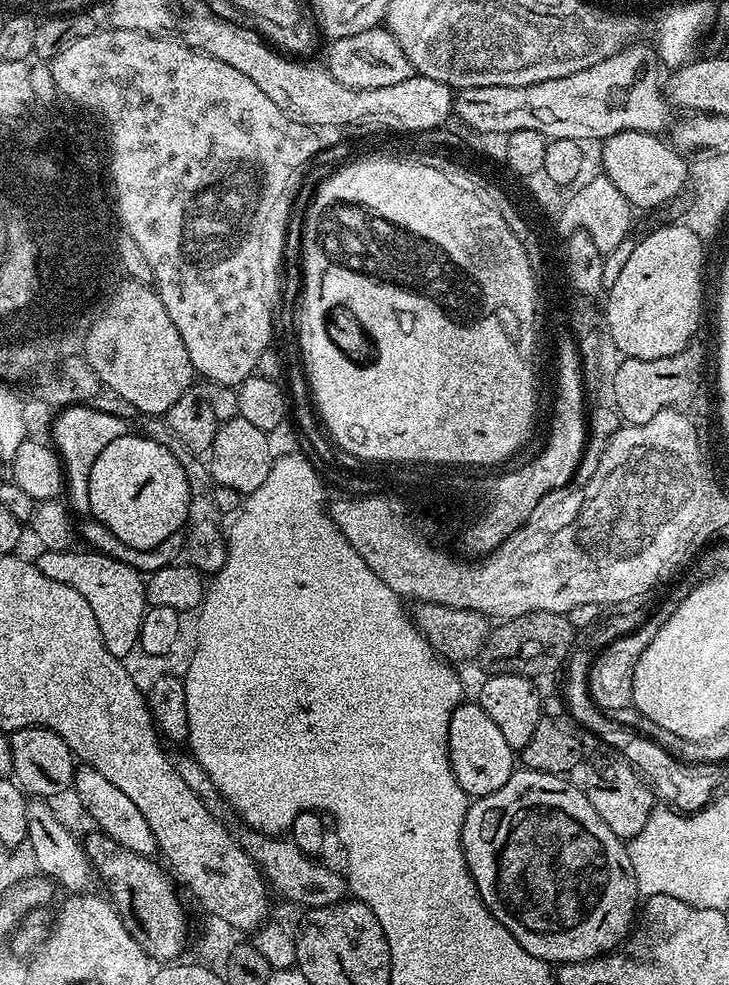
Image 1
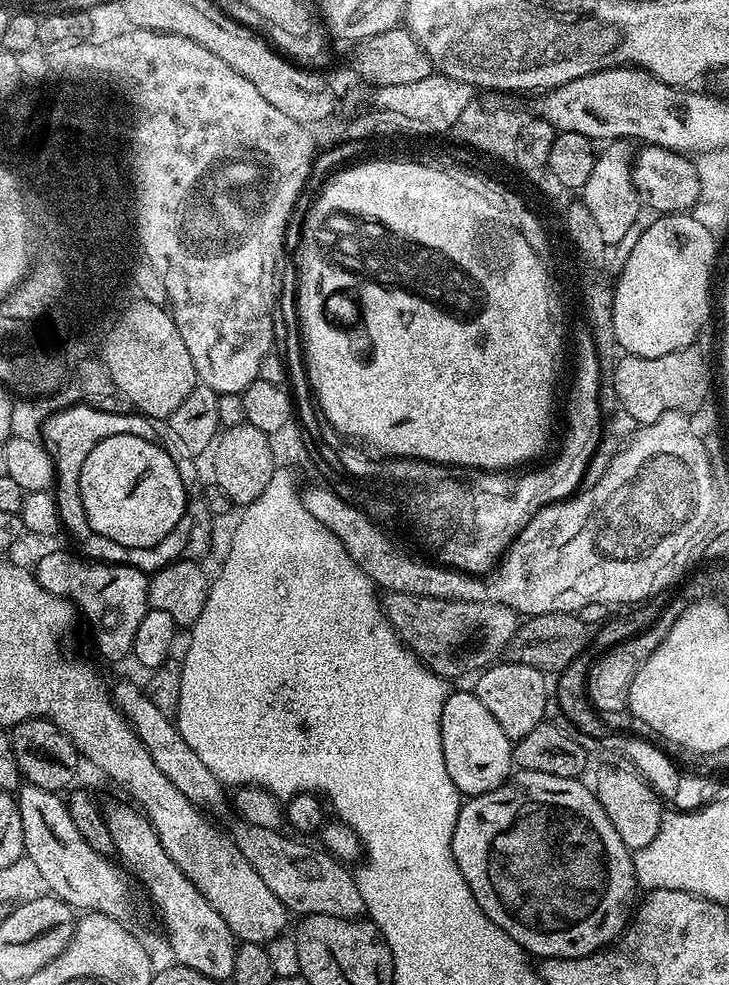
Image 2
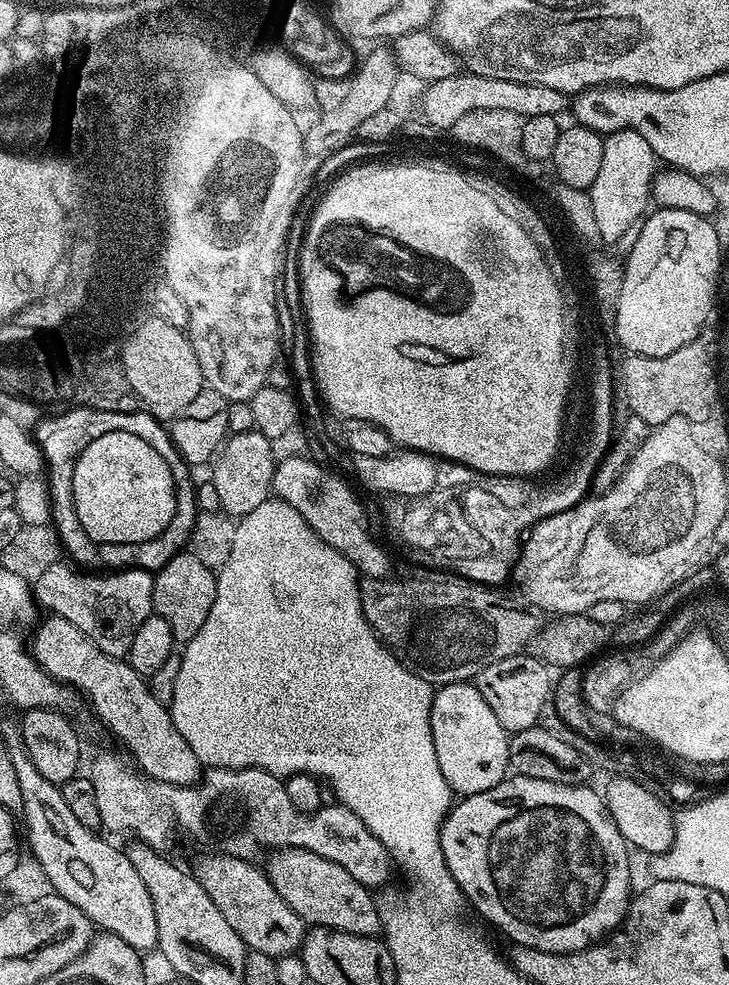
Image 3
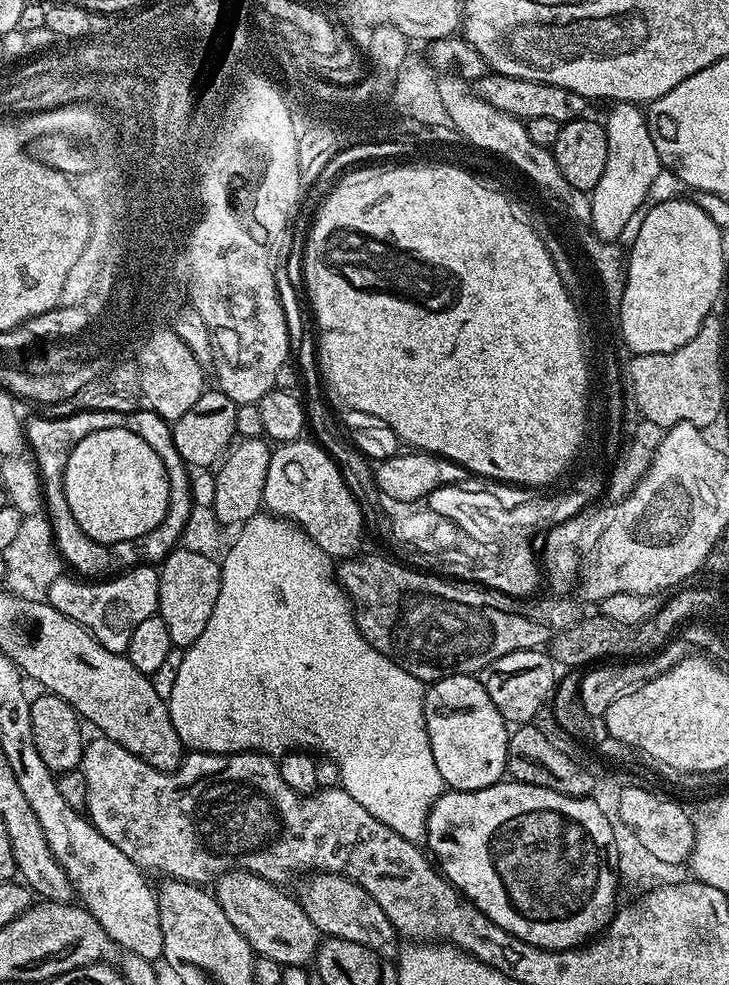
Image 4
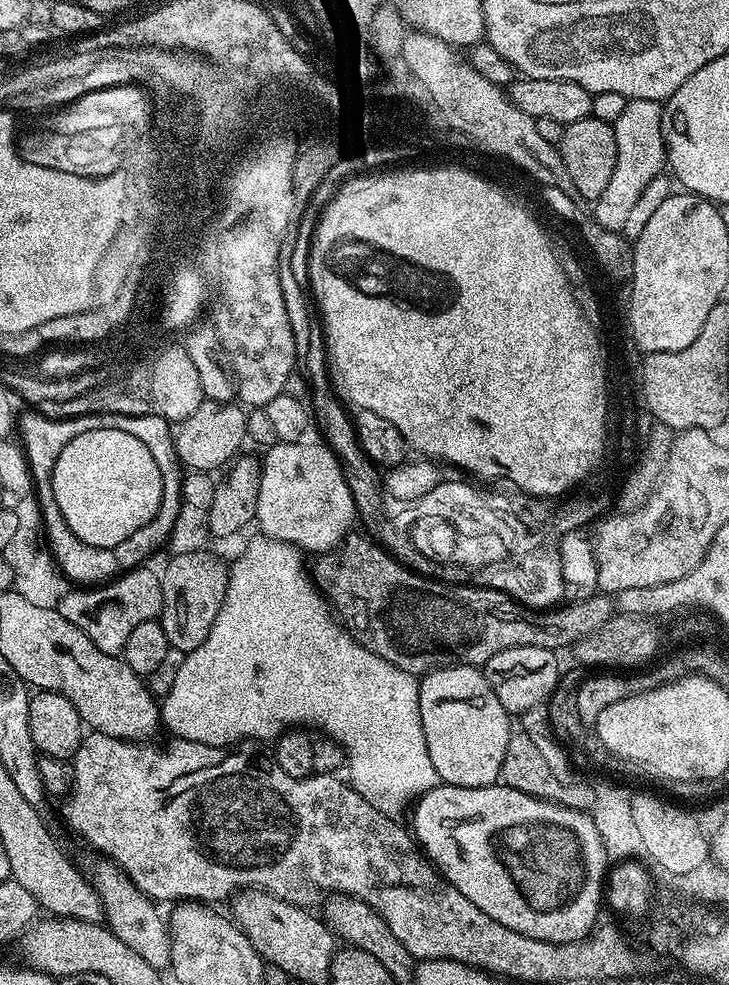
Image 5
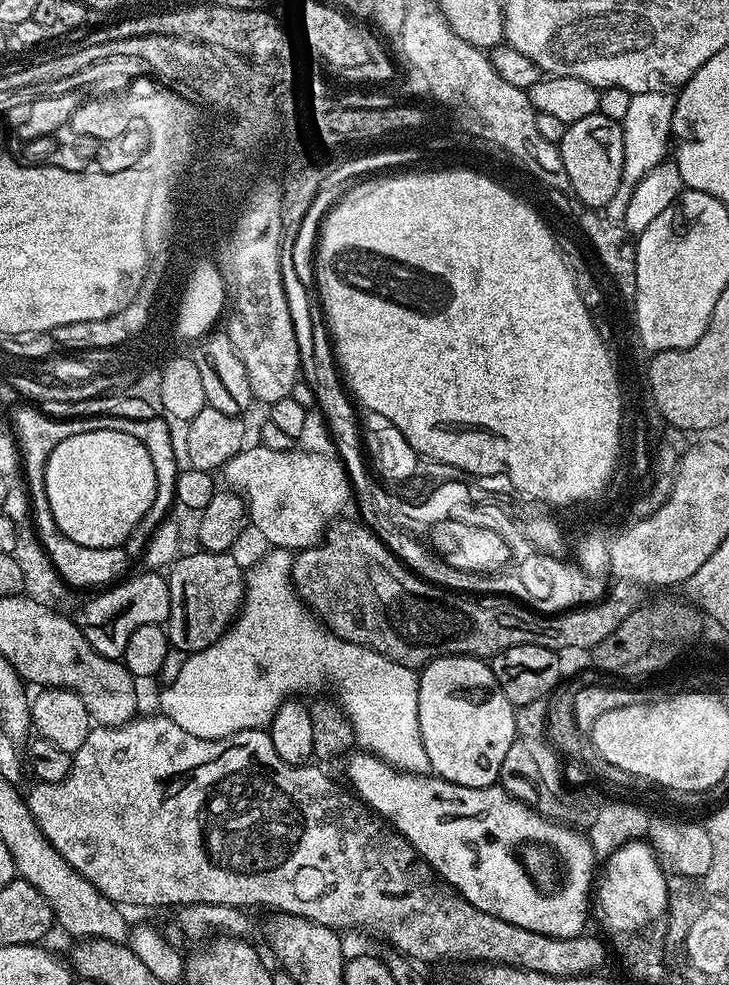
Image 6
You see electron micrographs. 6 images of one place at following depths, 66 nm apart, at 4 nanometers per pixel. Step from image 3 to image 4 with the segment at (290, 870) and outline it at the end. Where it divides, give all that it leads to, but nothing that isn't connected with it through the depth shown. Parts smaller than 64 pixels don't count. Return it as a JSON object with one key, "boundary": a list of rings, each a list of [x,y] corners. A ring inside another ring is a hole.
{"boundary":[[[313,871],[305,875],[300,884],[298,899],[302,910],[306,910],[306,918],[314,922],[314,926],[325,937],[342,938],[346,942],[358,942],[358,946],[366,946],[374,950],[385,960],[395,961],[398,956],[398,933],[395,926],[386,918],[386,910],[370,898],[358,882],[340,876],[336,872]]]}

